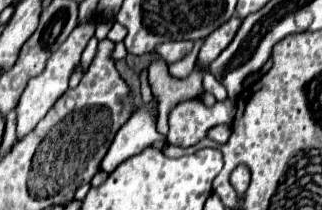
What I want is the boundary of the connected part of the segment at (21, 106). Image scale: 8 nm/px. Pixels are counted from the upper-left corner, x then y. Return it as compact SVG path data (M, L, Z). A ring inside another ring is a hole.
M88 21L88 23L78 25L78 27L68 35L68 39L60 45L60 49L50 55L44 73L28 81L28 87L24 89L24 93L22 93L20 101L18 101L18 107L16 107L16 137L18 137L18 139L26 137L26 135L38 125L38 121L48 113L48 109L54 105L54 101L58 99L58 95L62 95L62 93L68 89L70 73L72 73L74 65L80 61L80 55L82 55L84 47L86 47L86 43L90 41L92 35L94 35L94 21Z

